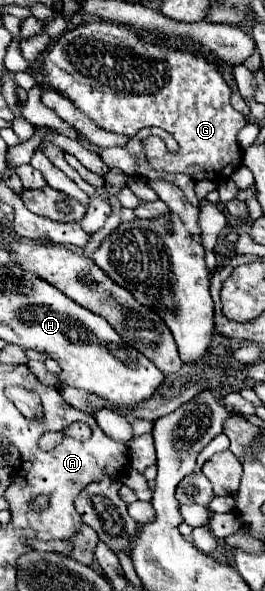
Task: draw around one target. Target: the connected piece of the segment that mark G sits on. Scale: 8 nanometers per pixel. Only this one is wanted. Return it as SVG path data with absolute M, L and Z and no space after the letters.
M92 21L92 23L84 23L84 25L78 25L76 29L64 33L56 45L52 45L50 51L42 53L42 61L40 61L40 75L44 79L44 83L52 89L56 89L58 93L62 93L64 97L68 97L86 117L90 117L98 127L102 127L104 131L110 131L110 133L124 133L124 131L140 131L144 127L160 127L164 131L168 131L176 143L180 145L178 153L180 153L180 173L186 173L190 175L194 181L200 181L200 179L210 179L214 183L220 183L222 179L228 179L230 173L234 173L234 169L238 169L242 165L242 151L240 151L240 145L236 141L236 135L238 131L248 123L246 117L242 113L238 113L232 105L230 105L230 87L228 83L222 79L222 75L216 71L216 67L204 59L202 55L194 55L190 51L178 51L178 49L170 49L170 47L158 47L158 45L152 45L152 43L142 43L138 39L138 35L126 27L126 25L116 25L116 23L108 23L108 21Z

